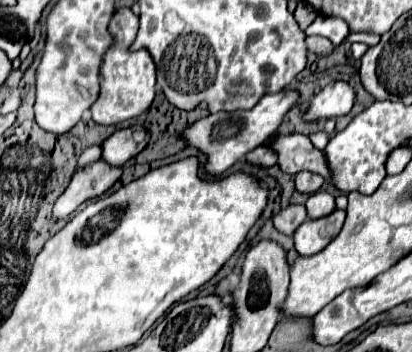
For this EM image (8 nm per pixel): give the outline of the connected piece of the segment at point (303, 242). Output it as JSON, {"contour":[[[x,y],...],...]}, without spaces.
{"contour":[[[335,209],[331,215],[315,219],[315,221],[307,219],[293,233],[295,251],[301,257],[309,257],[309,255],[319,253],[327,243],[331,243],[335,239],[339,229],[343,227],[343,221],[345,221],[345,211],[341,211],[341,209]]]}

